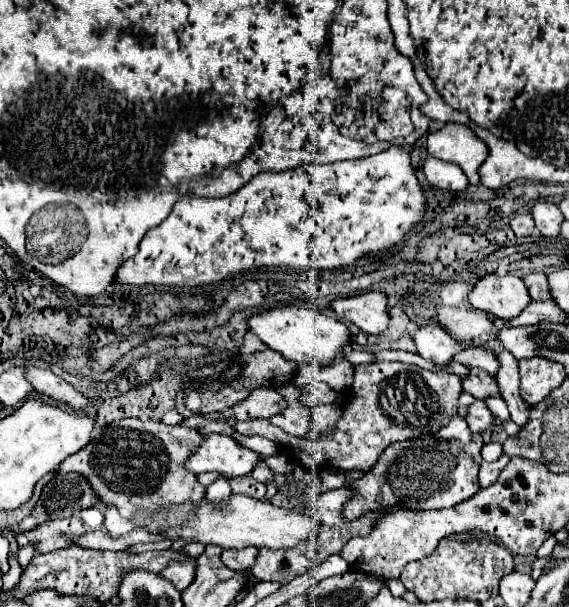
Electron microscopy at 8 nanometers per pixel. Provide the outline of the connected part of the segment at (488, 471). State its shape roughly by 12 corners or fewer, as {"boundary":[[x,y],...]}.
{"boundary":[[502,454],[498,462],[482,462],[478,473],[480,487],[492,484],[510,458]]}

